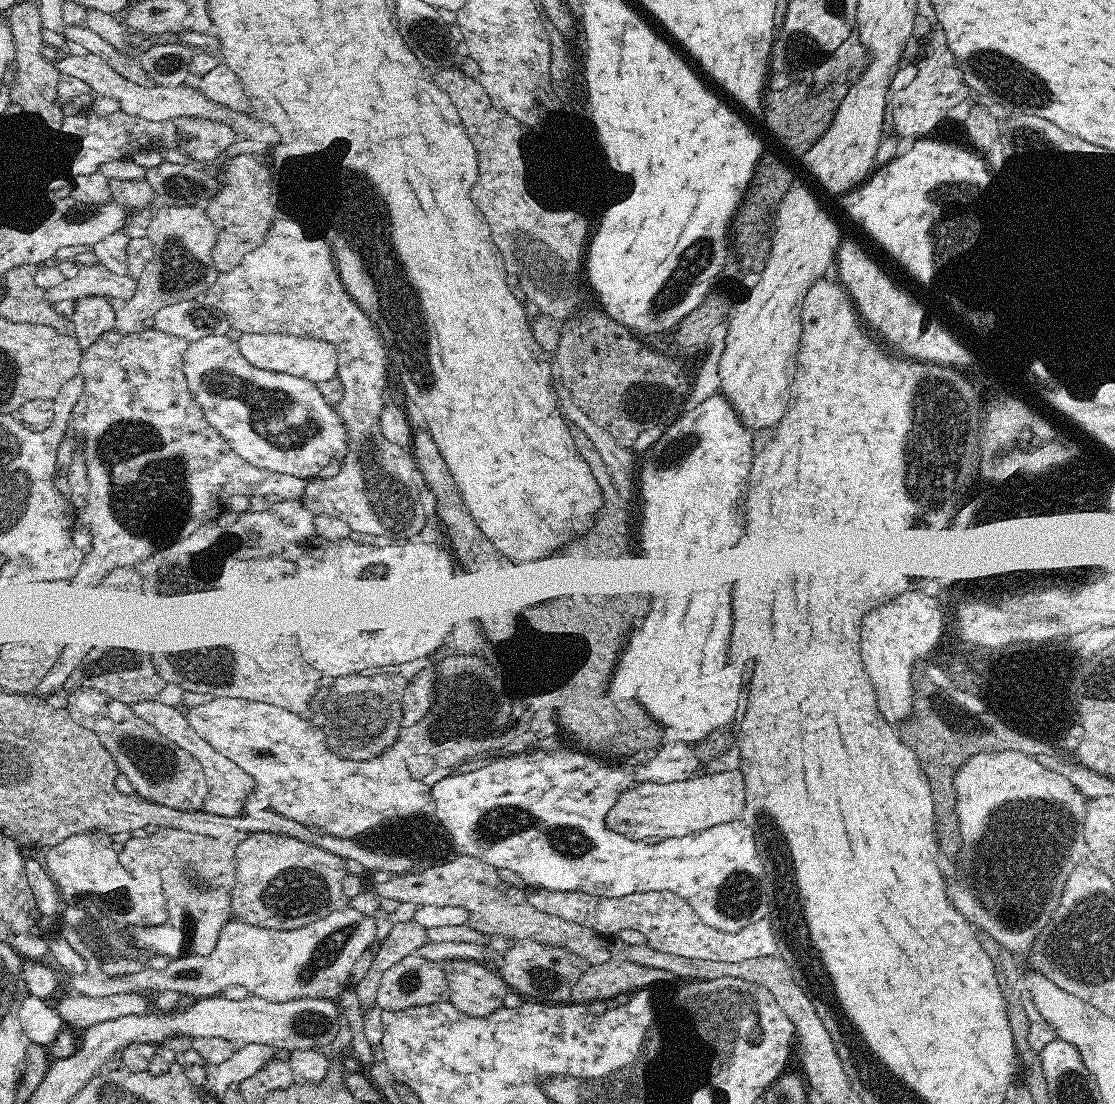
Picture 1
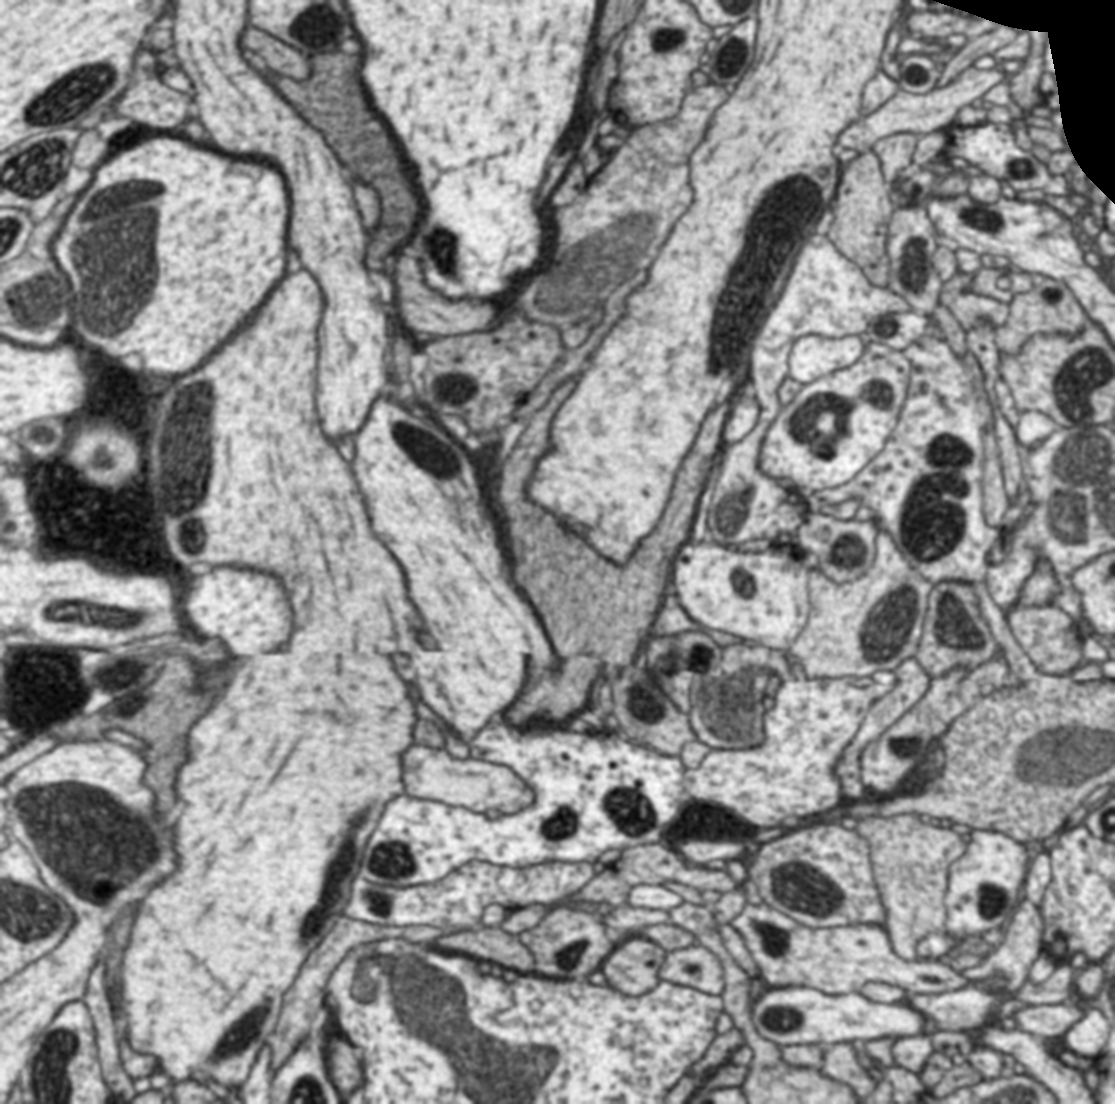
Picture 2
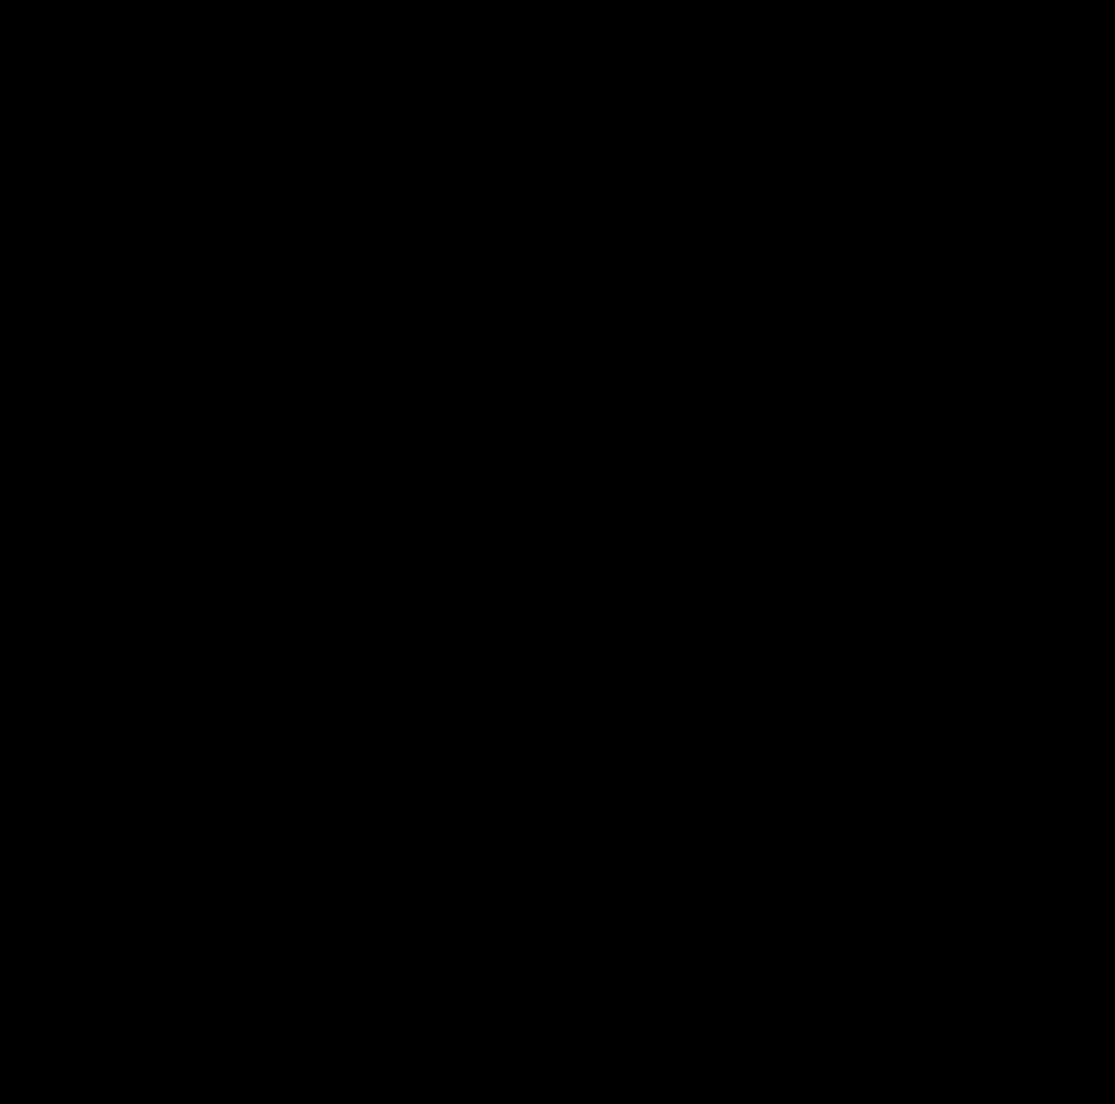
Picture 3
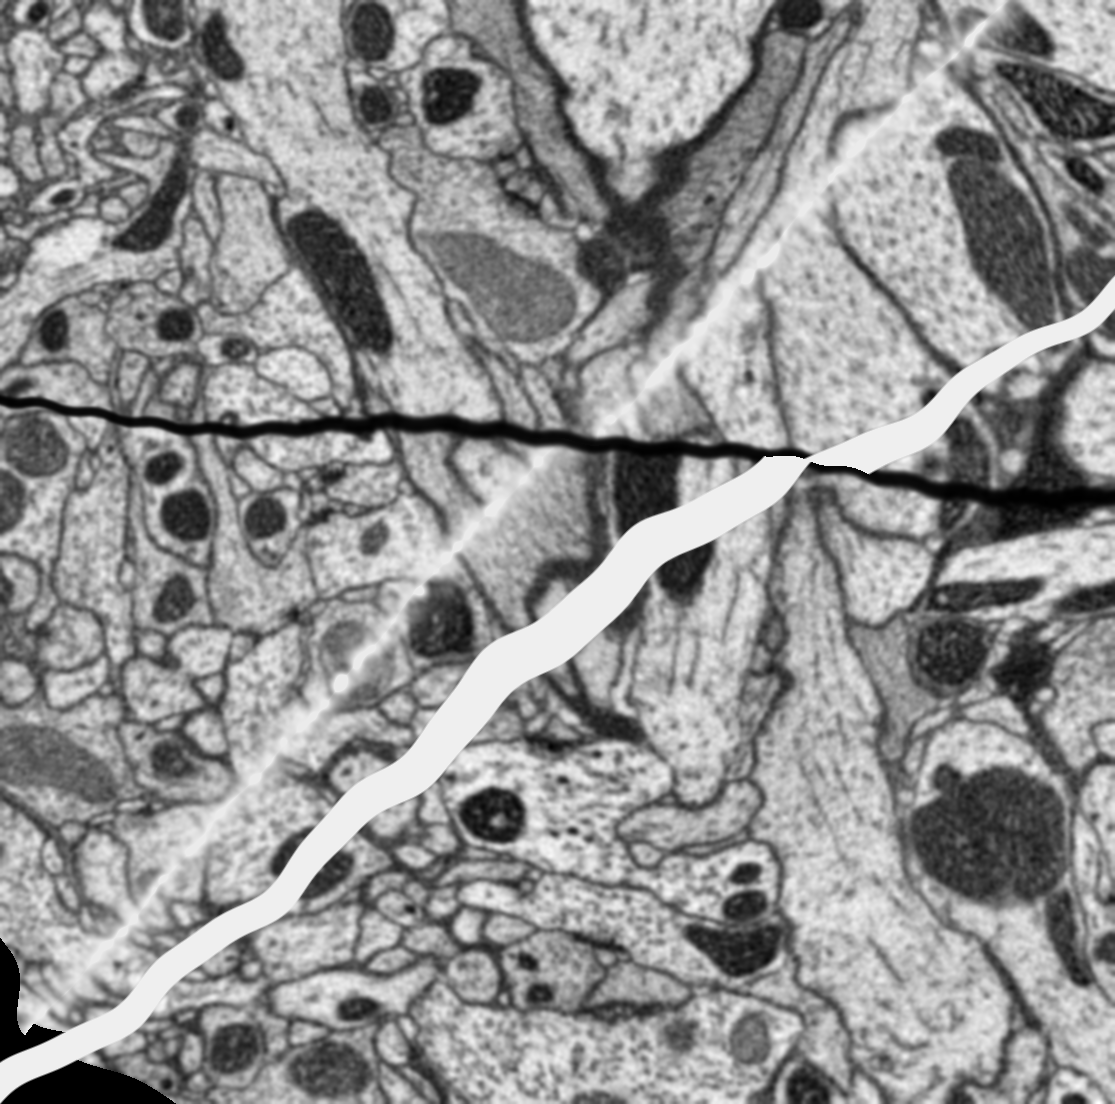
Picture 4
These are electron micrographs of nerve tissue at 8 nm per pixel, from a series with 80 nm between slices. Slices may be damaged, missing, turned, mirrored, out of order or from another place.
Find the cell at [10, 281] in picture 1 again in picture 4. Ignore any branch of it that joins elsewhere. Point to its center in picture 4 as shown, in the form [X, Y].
[68, 331]

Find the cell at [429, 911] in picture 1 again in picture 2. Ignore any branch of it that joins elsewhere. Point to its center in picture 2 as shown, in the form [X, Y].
[653, 896]

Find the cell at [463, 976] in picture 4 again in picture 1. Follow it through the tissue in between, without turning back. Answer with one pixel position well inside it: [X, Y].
[476, 991]

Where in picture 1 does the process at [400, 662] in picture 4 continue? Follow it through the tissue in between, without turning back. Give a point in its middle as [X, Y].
[363, 709]

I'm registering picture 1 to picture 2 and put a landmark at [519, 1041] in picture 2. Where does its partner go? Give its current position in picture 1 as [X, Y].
[587, 1074]

